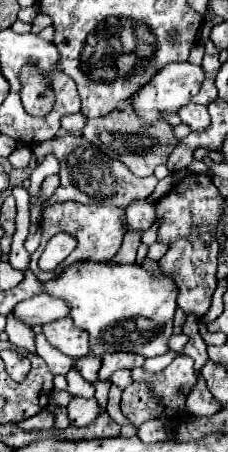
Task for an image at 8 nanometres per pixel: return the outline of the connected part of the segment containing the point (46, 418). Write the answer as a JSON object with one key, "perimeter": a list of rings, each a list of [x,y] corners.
{"perimeter":[[[41,410],[35,418],[27,418],[23,422],[17,422],[17,426],[21,430],[25,430],[25,432],[31,432],[31,430],[49,430],[49,428],[53,428],[53,420],[55,420],[53,412]]]}

